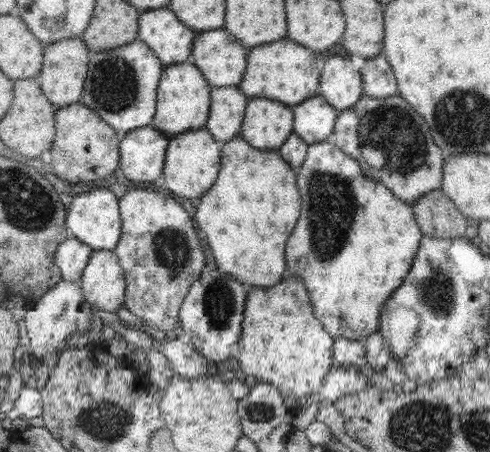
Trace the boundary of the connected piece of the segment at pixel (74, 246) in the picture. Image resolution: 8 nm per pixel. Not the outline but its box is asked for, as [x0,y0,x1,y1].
[56,238,95,283]

